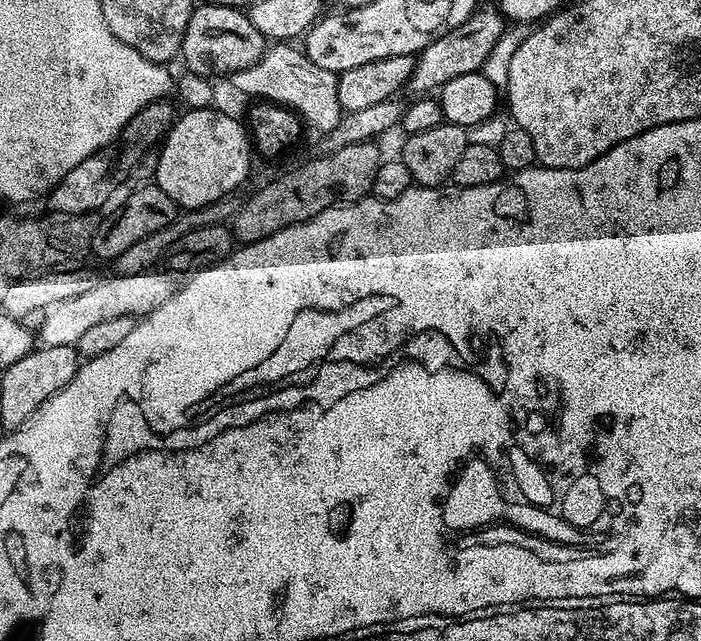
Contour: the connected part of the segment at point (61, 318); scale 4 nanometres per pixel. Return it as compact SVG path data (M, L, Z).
M149 270L142 274L117 276L110 274L106 280L97 279L90 290L78 294L78 298L66 298L66 302L53 304L43 313L38 329L38 340L43 346L75 346L78 338L86 334L86 330L98 326L98 322L107 322L110 318L149 316L158 306L162 306L176 293L177 281L172 281L161 270Z

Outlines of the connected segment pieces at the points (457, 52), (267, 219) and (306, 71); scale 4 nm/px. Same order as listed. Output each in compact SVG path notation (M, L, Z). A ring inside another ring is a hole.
M477 7L475 12L454 30L442 34L434 42L430 42L416 56L416 65L410 74L406 88L412 94L432 94L446 86L458 74L479 72L484 67L487 55L494 49L494 44L502 38L506 29L506 20L495 7ZM493 8L493 9L492 9Z
M366 140L342 146L342 150L316 154L313 160L262 185L249 200L245 199L241 203L240 209L232 217L230 231L233 237L241 245L253 244L262 238L270 238L270 234L278 234L278 230L286 230L286 226L301 224L331 208L356 204L365 199L374 186L374 177L378 174L382 159L382 153L376 144L378 143Z
M276 42L265 51L264 57L246 70L231 73L230 83L250 98L260 102L282 104L291 108L305 125L323 134L338 126L342 109L338 102L337 73L316 66L299 47L288 42Z

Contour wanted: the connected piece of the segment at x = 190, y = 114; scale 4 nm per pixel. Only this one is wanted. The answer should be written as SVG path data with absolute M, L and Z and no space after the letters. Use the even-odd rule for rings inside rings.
M214 106L193 108L184 114L167 129L159 145L154 184L181 209L187 210L210 206L218 202L218 198L240 190L236 188L243 186L252 168L254 149L247 127Z

